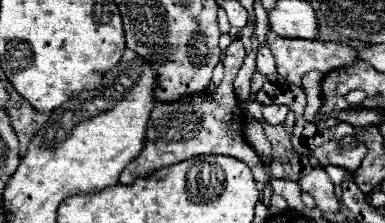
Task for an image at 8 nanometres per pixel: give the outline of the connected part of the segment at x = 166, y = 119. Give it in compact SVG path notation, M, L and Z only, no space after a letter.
M236 39L228 47L226 57L222 61L224 63L224 79L216 87L214 97L210 97L210 93L206 93L206 97L188 97L188 101L176 101L176 103L156 101L154 111L152 111L150 121L148 121L146 145L144 145L142 153L124 169L124 175L120 175L122 185L132 185L134 179L148 177L150 173L154 173L162 167L176 165L176 163L192 159L196 155L212 155L212 153L236 157L252 169L256 181L260 181L260 183L268 181L258 155L248 145L248 141L242 137L246 115L244 115L242 107L238 105L238 99L234 95L234 87L232 87L234 77L242 65L242 59L244 59L244 47Z

